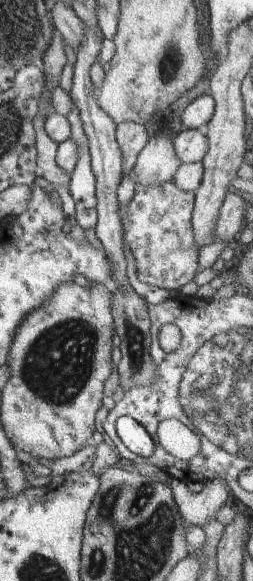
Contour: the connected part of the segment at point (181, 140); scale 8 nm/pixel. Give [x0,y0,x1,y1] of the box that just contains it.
[173,128,209,164]

